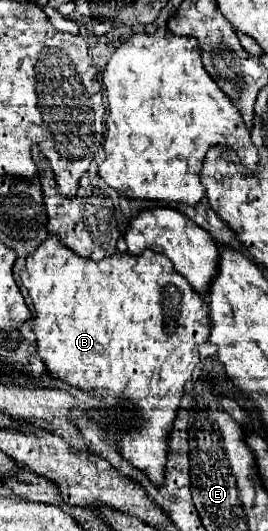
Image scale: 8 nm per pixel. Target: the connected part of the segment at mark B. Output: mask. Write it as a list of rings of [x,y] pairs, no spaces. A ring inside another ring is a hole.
[[[50,234],[32,254],[28,254],[20,278],[34,304],[32,330],[46,370],[68,384],[98,390],[100,394],[108,392],[110,400],[102,402],[102,406],[110,406],[112,398],[124,392],[138,410],[138,430],[132,436],[124,436],[120,450],[124,458],[146,472],[152,482],[162,484],[168,454],[166,436],[172,428],[172,420],[176,418],[184,386],[192,380],[192,374],[200,364],[198,346],[206,342],[210,334],[208,308],[202,294],[192,290],[188,280],[174,270],[172,262],[164,254],[146,250],[140,256],[132,256],[124,252],[94,262],[68,250],[56,234]]]

